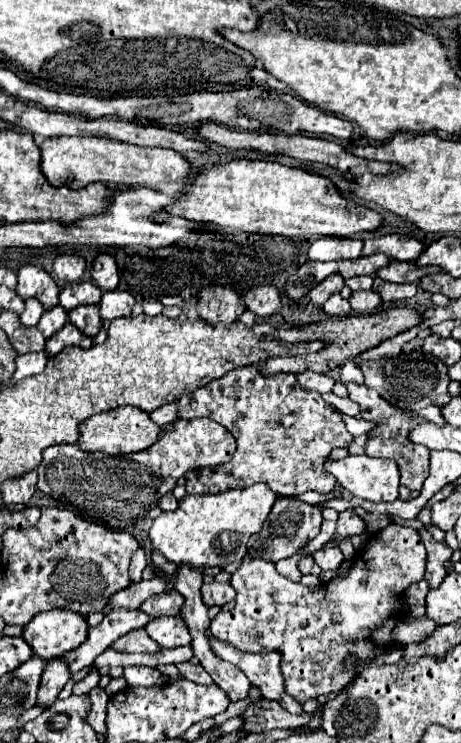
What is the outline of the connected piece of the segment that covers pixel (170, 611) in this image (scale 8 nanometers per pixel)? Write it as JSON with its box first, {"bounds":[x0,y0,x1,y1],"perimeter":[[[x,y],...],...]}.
{"bounds":[140,590,184,618],"perimeter":[[[170,590],[164,594],[152,596],[142,604],[140,610],[150,614],[152,618],[160,618],[160,616],[178,616],[182,606],[184,606],[184,596],[178,594],[176,590]]]}

